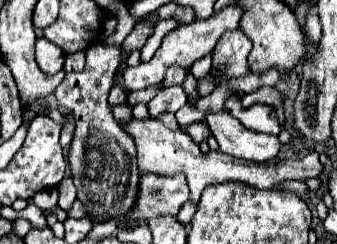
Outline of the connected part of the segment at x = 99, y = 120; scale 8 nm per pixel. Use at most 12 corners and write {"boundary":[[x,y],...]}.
{"boundary":[[122,48],[86,50],[56,88],[88,218],[128,214],[140,172],[108,92]]}

